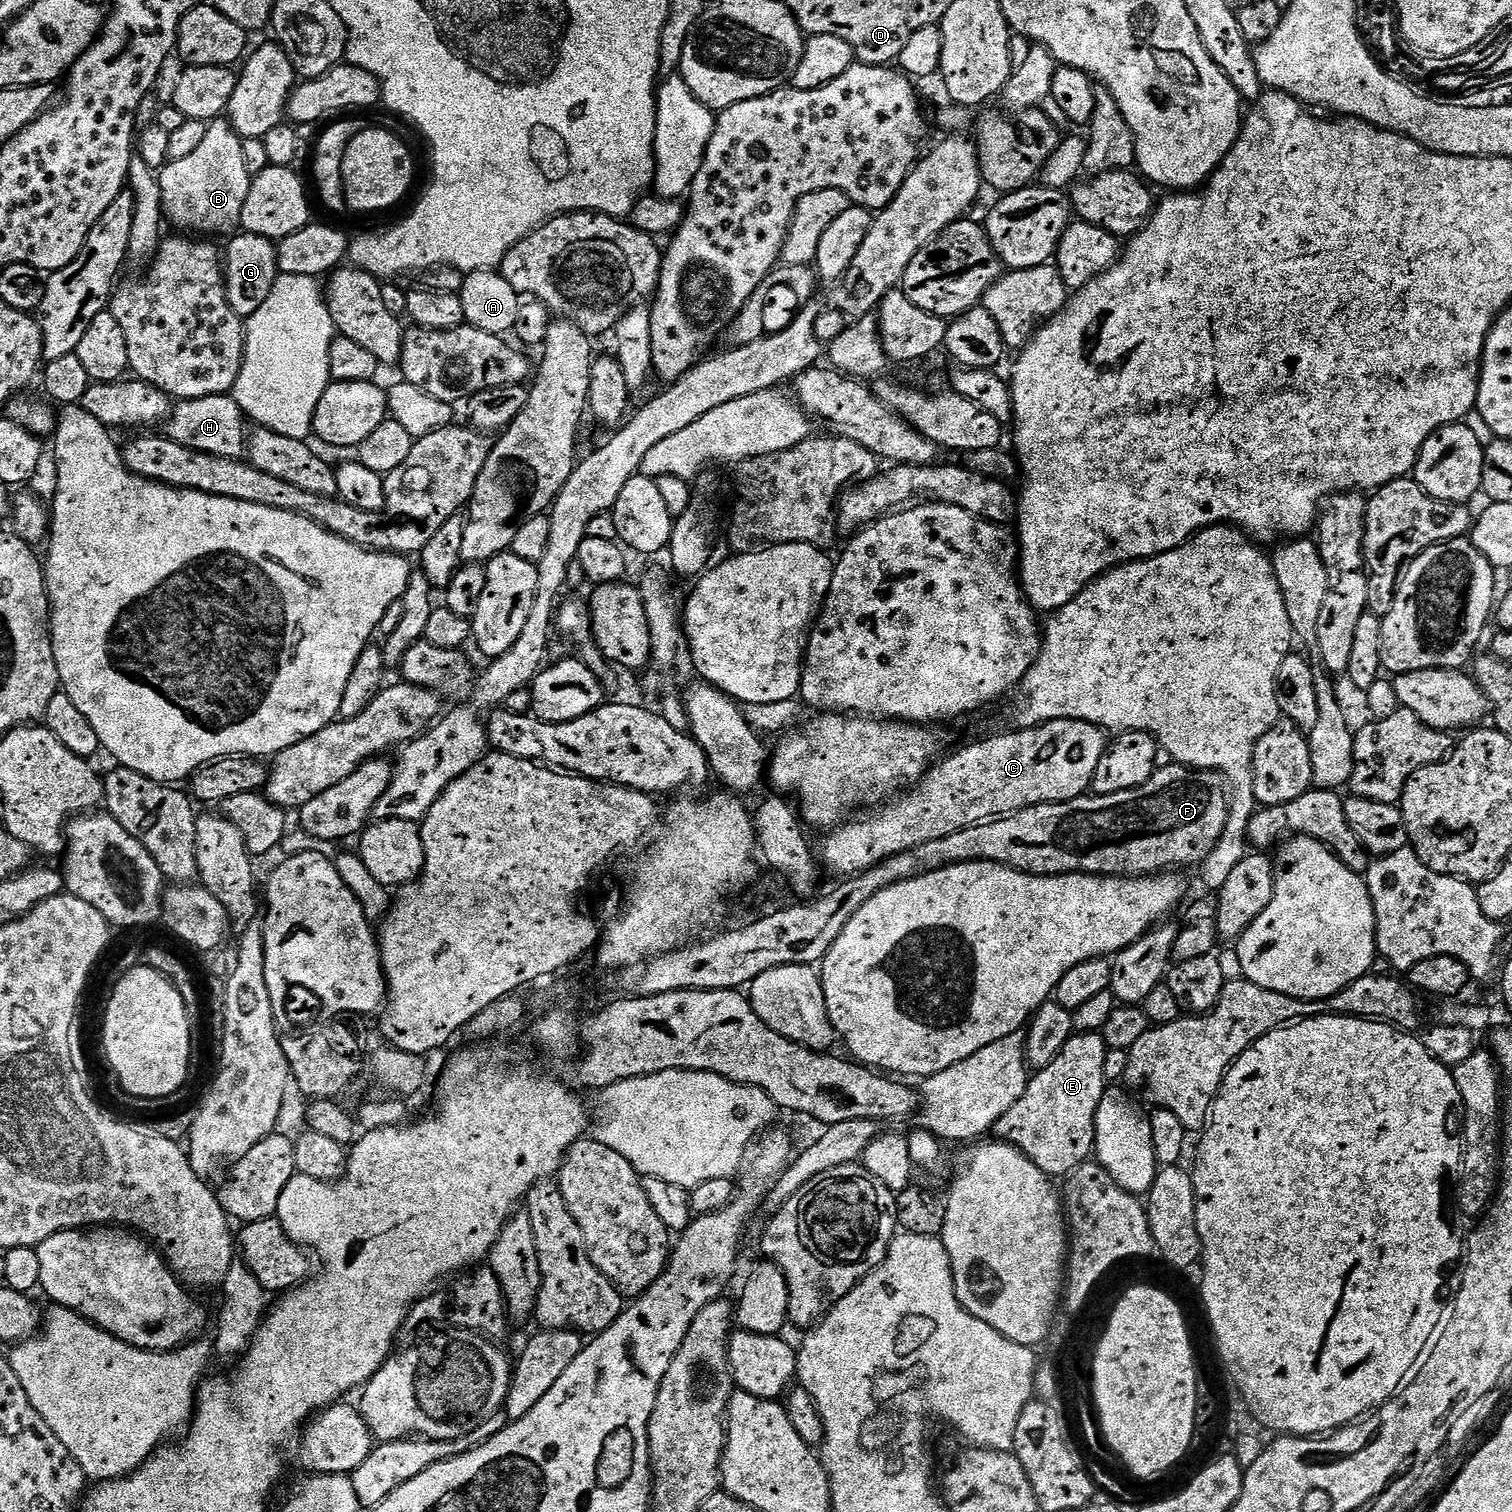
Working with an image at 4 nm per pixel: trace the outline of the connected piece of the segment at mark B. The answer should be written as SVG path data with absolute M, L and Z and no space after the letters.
M217 118L208 124L206 138L194 151L186 158L174 160L159 169L160 189L162 190L162 206L164 214L169 225L173 229L179 230L184 234L204 234L200 232L209 232L216 236L219 232L231 233L240 228L240 219L242 218L242 206L246 206L246 194L250 194L252 177L246 170L246 162L242 158L242 146L244 141L240 135L232 129L232 125L227 119Z

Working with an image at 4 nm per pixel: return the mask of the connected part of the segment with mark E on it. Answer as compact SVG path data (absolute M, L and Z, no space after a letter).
M1099 1031L1073 1034L1066 1042L1062 1054L1058 1054L1058 1058L1054 1058L1054 1062L1050 1062L1045 1068L1039 1069L1029 1079L1026 1094L1022 1094L1022 1098L1018 1098L1018 1102L1014 1102L1014 1106L1010 1106L1010 1110L1006 1110L1002 1118L998 1118L994 1129L995 1139L1006 1144L1015 1144L1049 1178L1067 1178L1080 1165L1089 1163L1095 1145L1095 1114L1098 1113L1098 1106L1106 1089L1104 1063L1108 1050L1108 1044Z

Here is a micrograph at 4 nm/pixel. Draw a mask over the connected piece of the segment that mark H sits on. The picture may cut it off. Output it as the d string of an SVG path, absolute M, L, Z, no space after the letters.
M207 396L193 400L181 400L171 409L166 421L166 435L190 450L202 450L206 454L218 454L231 460L241 459L246 452L246 417L238 402L231 396Z

